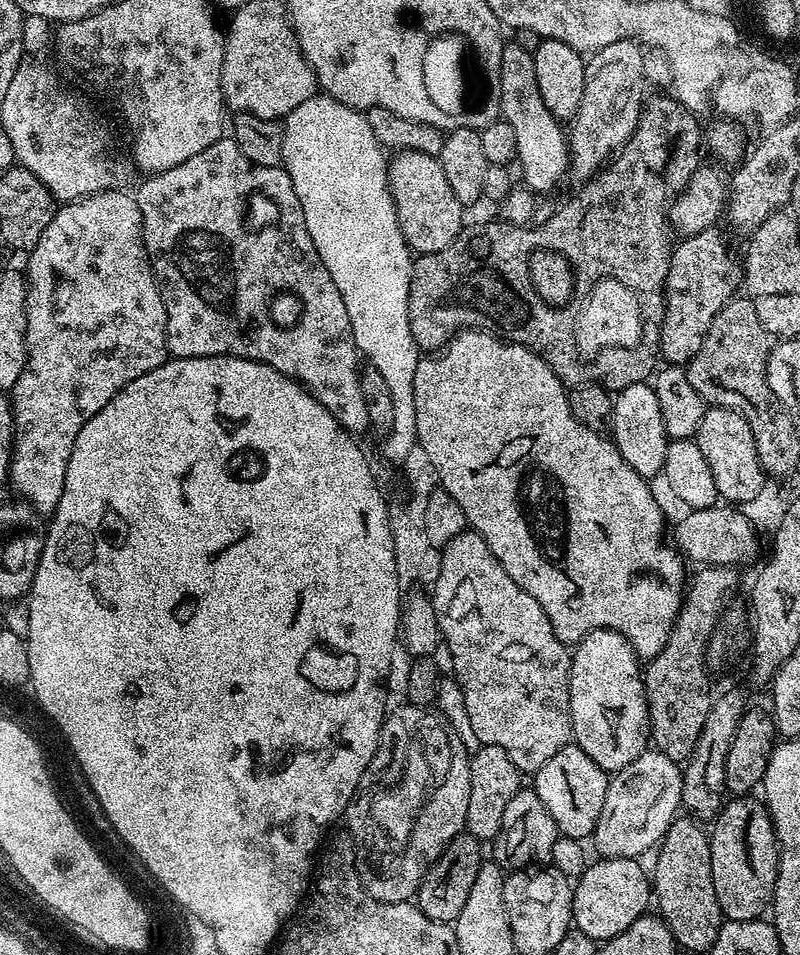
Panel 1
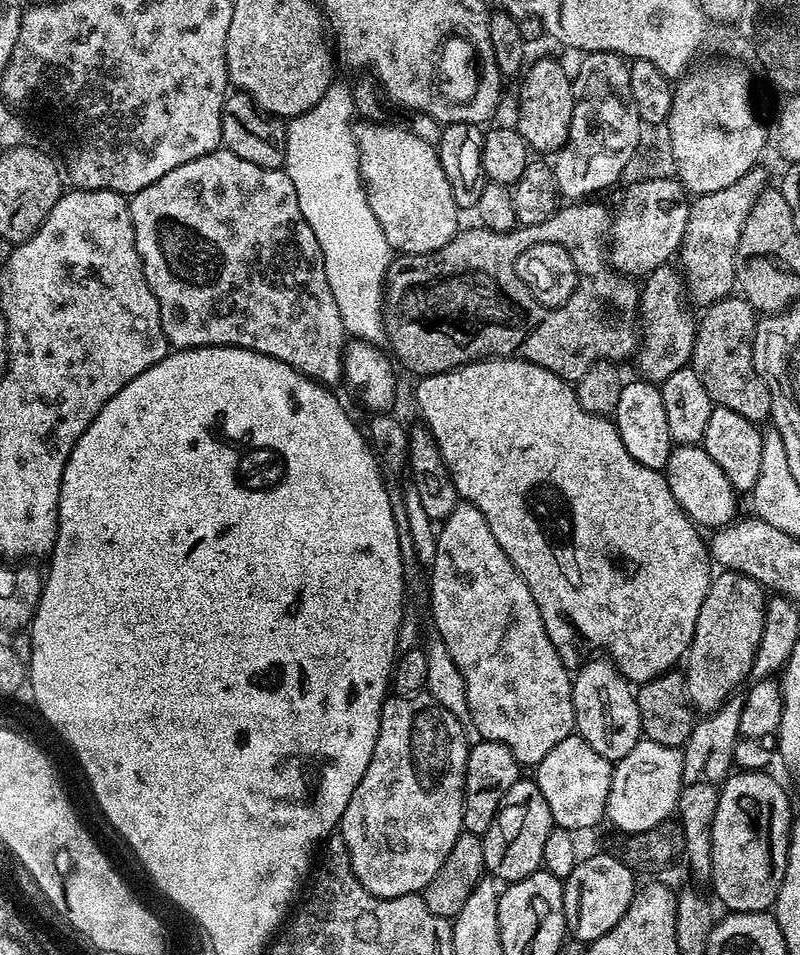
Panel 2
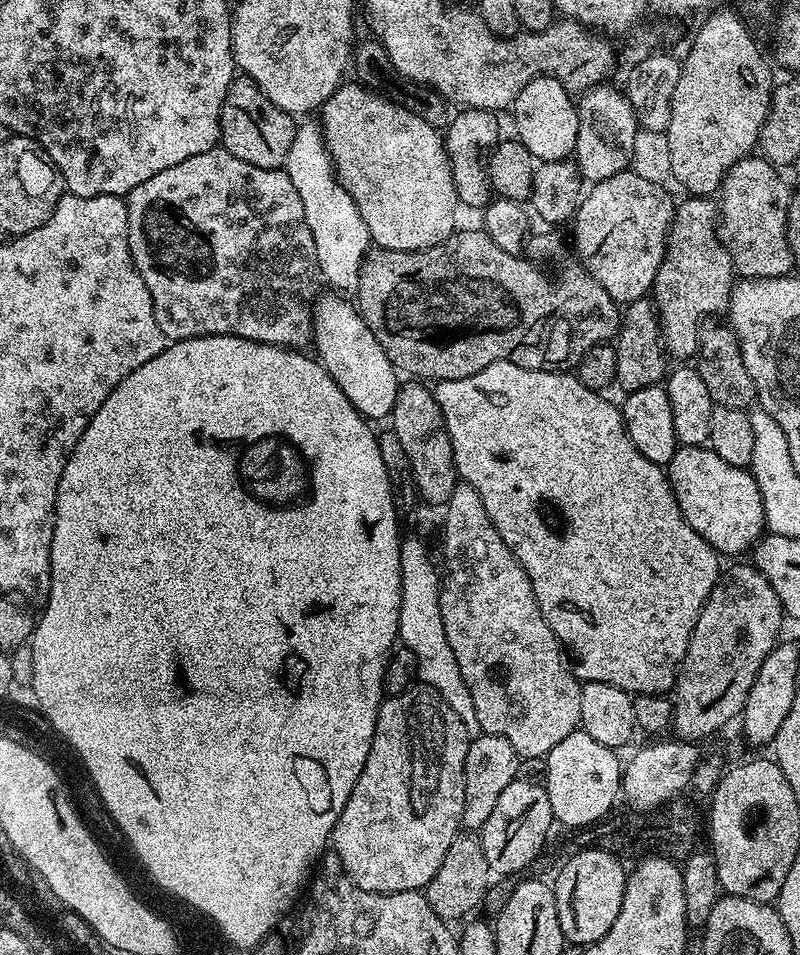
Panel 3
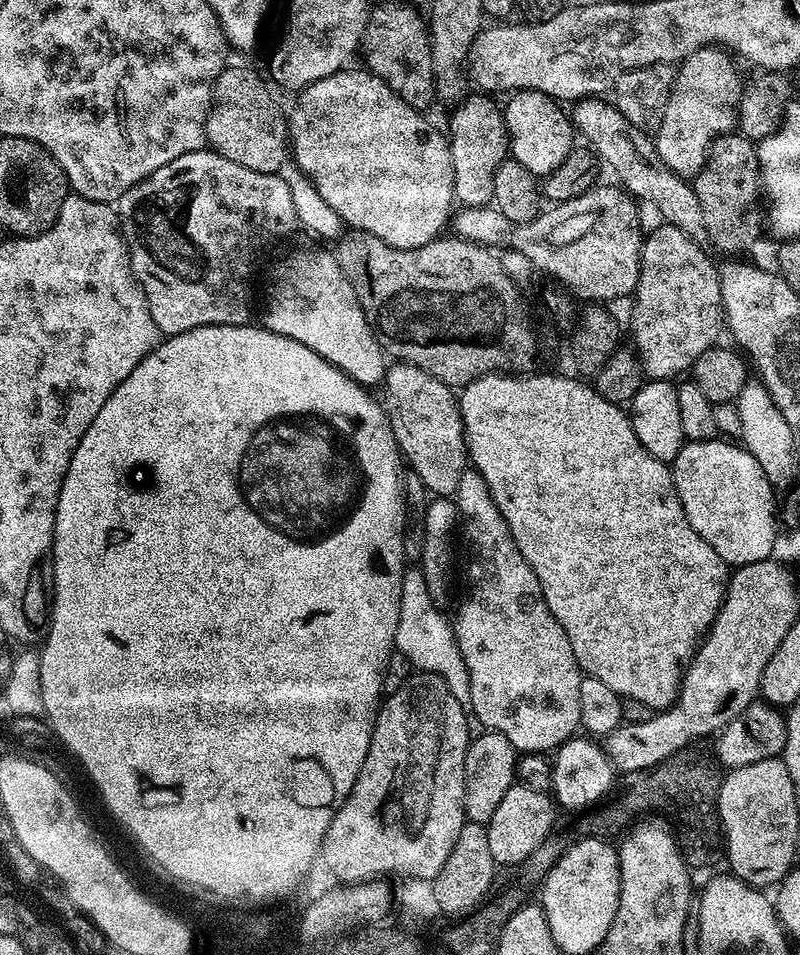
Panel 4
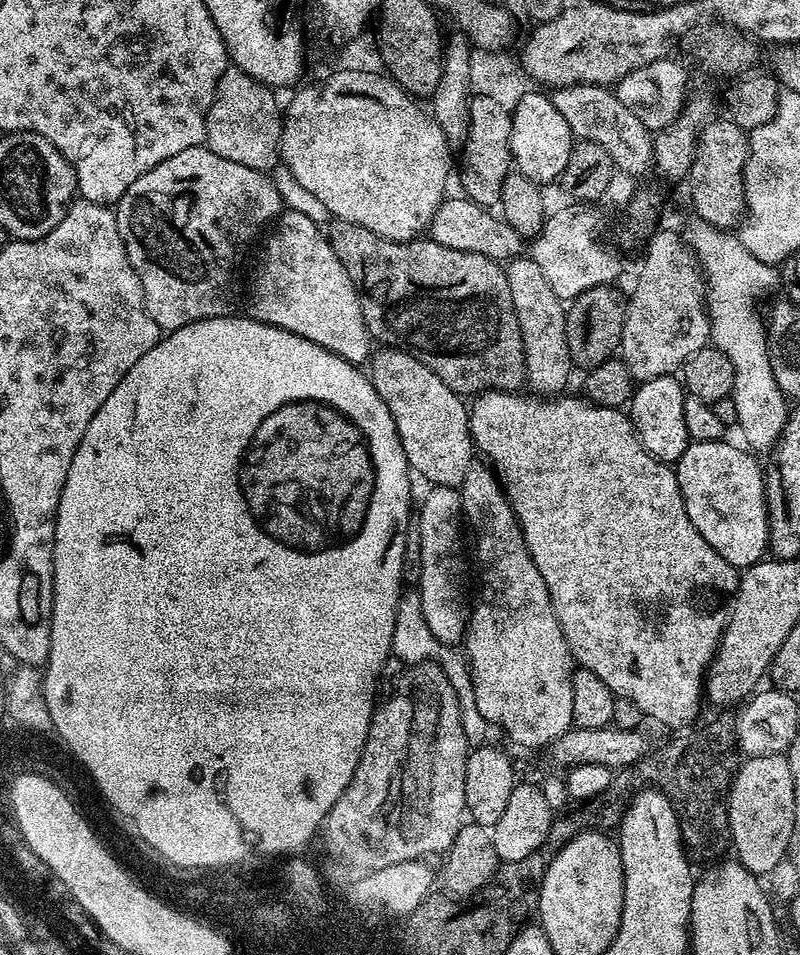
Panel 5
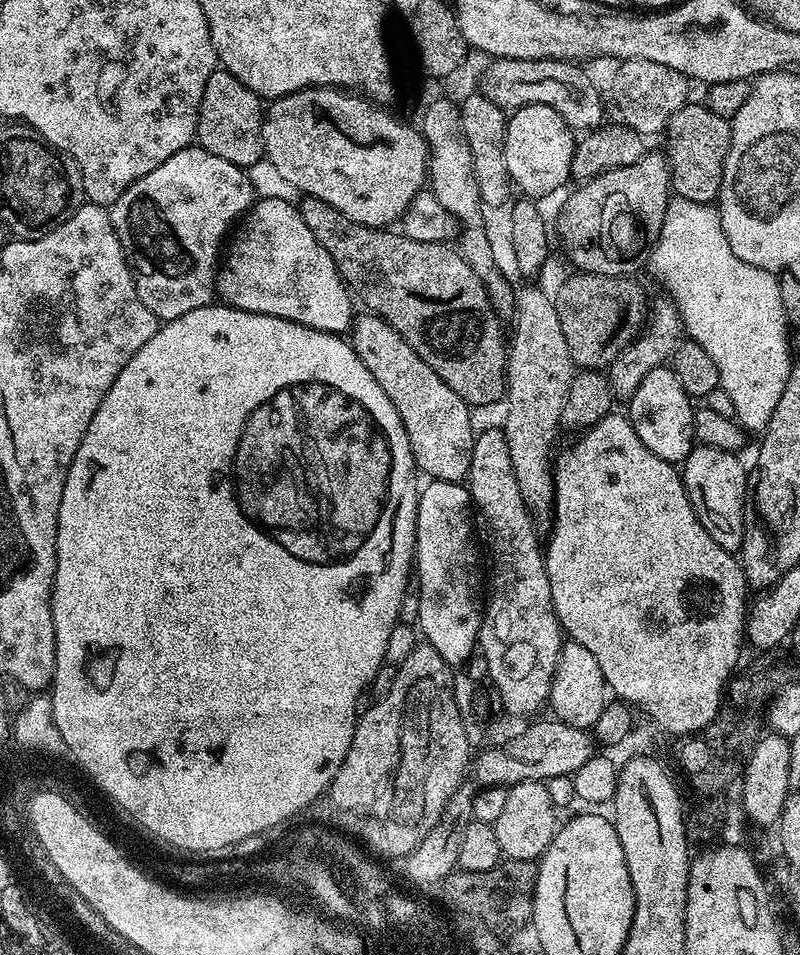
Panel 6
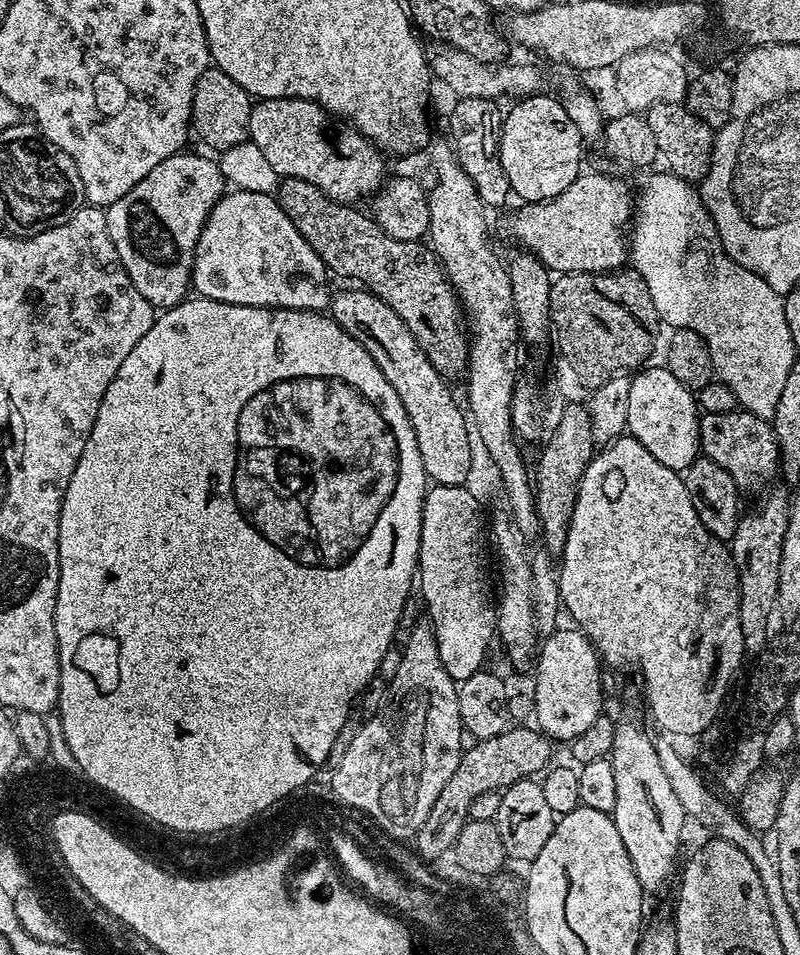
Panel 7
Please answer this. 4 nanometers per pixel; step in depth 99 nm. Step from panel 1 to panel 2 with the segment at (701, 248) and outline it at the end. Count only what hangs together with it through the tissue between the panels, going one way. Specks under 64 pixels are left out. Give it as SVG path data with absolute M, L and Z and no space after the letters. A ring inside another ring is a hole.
M667 263L649 272L640 293L639 319L642 321L642 331L638 336L634 361L636 360L637 366L640 367L639 375L653 382L670 378L674 370L689 367L696 341L698 320L695 315L692 317L691 310L684 305L686 280L675 267L672 267L671 263Z

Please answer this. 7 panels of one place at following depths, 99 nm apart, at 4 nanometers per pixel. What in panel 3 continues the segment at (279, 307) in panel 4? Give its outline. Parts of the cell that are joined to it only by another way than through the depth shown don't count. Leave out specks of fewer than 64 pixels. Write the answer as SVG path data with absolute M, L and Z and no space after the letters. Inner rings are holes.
M328 294L315 301L312 309L312 338L315 355L338 382L342 394L350 398L354 410L369 422L387 421L394 410L402 384L396 381L398 369L386 358L386 350L378 346L378 338L370 334L370 326L360 316L360 309L351 299L340 294Z

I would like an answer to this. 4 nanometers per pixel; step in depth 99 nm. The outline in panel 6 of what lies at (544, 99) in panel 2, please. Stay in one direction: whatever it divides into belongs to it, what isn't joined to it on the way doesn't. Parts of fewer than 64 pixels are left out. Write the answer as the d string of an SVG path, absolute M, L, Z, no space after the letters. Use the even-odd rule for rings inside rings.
M530 104L513 111L508 116L506 130L506 170L513 185L520 188L525 197L540 198L556 192L564 183L569 183L572 174L572 159L577 137L567 125L562 114L548 105Z

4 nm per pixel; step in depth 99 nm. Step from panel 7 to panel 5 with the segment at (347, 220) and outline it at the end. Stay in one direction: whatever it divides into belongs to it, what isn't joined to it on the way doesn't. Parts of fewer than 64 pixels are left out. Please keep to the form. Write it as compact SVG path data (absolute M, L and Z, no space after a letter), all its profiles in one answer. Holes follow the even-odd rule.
M333 219L328 226L329 228L326 228L327 238L332 243L334 254L338 254L338 262L342 262L342 266L346 266L346 274L350 274L350 282L354 282L356 292L360 295L362 314L368 327L368 335L373 341L381 340L379 342L381 345L407 350L411 356L418 358L418 362L422 362L422 366L434 370L434 374L438 374L438 378L442 378L442 382L446 382L446 386L450 386L450 390L461 398L472 398L487 391L520 392L525 387L527 368L523 356L522 333L519 330L518 317L514 312L514 303L510 298L507 274L497 261L491 260L489 256L474 254L466 250L450 250L430 238L417 238L407 242L387 240L370 230L366 230L366 226L354 226L345 220Z

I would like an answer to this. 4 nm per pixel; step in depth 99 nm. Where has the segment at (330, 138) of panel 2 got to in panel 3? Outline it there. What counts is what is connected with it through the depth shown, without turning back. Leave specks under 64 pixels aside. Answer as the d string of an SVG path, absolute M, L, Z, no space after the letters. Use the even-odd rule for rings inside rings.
M301 123L294 134L294 142L290 142L290 154L286 154L283 171L287 172L290 182L294 182L294 190L298 190L298 198L302 198L302 210L306 210L306 226L310 226L310 234L314 234L316 247L316 266L319 275L328 279L329 289L340 294L355 293L358 286L358 274L364 257L370 251L370 237L366 230L366 222L362 222L362 214L350 198L348 191L336 179L336 170L328 157L328 148L324 144L324 134L319 123Z

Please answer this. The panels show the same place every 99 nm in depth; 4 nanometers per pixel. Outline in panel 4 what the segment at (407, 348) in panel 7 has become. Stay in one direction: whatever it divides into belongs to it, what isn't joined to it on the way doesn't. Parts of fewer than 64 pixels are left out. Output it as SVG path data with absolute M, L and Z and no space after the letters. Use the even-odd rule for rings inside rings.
M393 363L387 369L382 381L382 407L388 416L388 425L392 427L392 433L396 439L396 446L400 449L400 455L406 461L407 467L428 487L429 493L436 498L455 497L458 490L458 482L469 463L468 448L464 444L464 423L460 417L460 405L453 389L449 388L438 378L426 374L413 364Z

